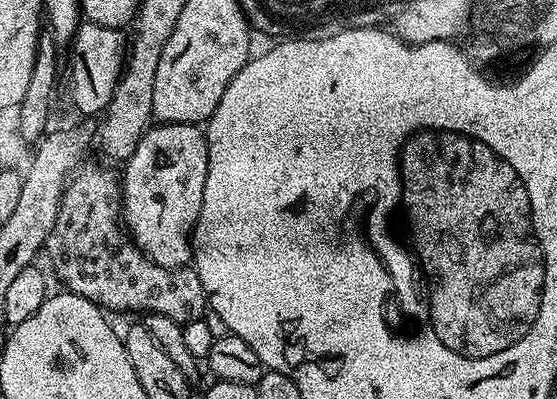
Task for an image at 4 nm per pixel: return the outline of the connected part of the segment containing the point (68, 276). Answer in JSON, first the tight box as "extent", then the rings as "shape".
{"extent":[45,163,208,325],"shape":[[[87,163],[79,167],[70,177],[66,189],[62,192],[56,220],[46,239],[45,255],[50,255],[50,264],[58,275],[61,287],[74,292],[80,298],[88,298],[88,302],[97,304],[107,313],[138,312],[145,314],[155,312],[164,314],[164,318],[172,318],[172,322],[184,325],[193,320],[201,320],[208,309],[206,291],[200,282],[198,273],[193,267],[161,268],[156,266],[136,247],[130,239],[125,227],[120,223],[120,197],[122,185],[119,173],[110,168],[97,168]]]}

